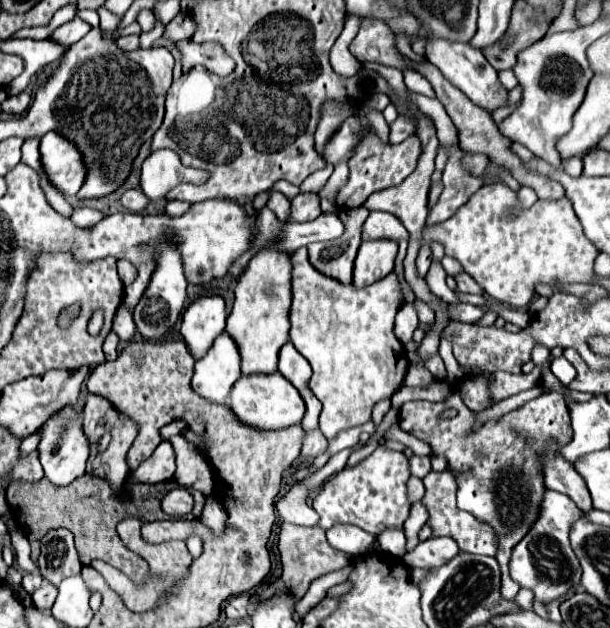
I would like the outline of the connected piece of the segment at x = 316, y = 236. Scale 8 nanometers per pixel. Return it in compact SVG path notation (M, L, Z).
M265 206L259 216L257 216L257 228L255 228L255 240L253 240L253 246L241 254L231 266L229 266L229 280L231 280L231 286L235 286L237 278L243 274L243 270L247 268L249 260L259 252L259 250L265 250L265 248L277 248L279 252L295 252L297 248L301 246L307 246L311 242L325 242L325 240L333 240L333 238L339 238L343 234L343 222L339 220L339 216L335 214L321 214L319 218L311 220L311 222L289 222L289 224L283 224L281 220L277 220L277 216Z

